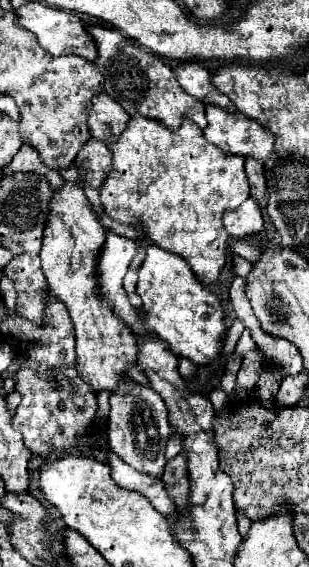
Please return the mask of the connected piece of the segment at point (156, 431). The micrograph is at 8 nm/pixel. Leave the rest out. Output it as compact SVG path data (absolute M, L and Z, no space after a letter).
M128 374L122 376L120 386L110 396L110 414L106 428L110 450L134 470L142 470L148 474L162 474L166 458L166 442L172 434L168 424L168 410L156 392L148 392L148 386L134 382Z

